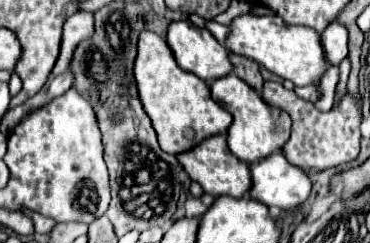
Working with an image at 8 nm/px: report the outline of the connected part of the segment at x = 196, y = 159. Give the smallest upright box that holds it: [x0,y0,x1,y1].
[178,135,252,197]

